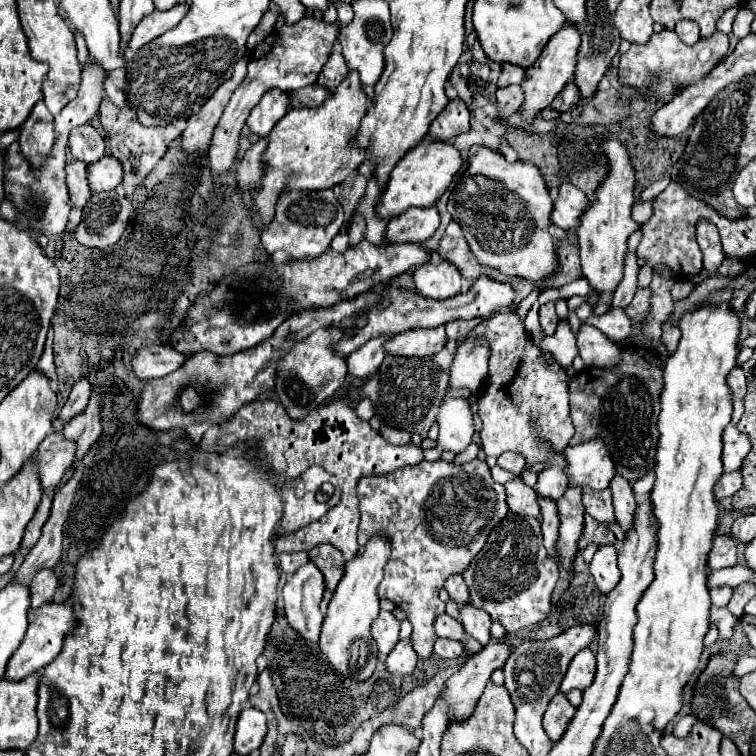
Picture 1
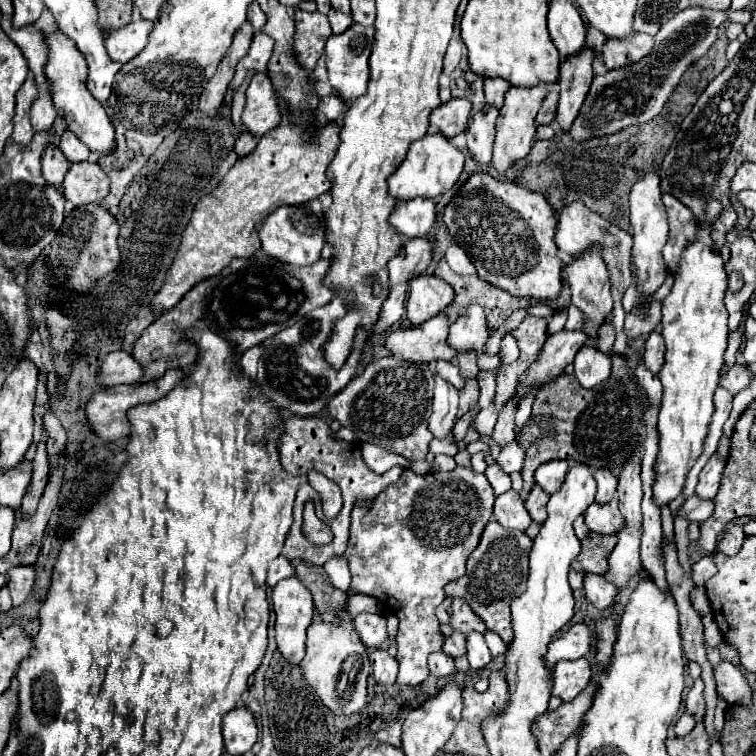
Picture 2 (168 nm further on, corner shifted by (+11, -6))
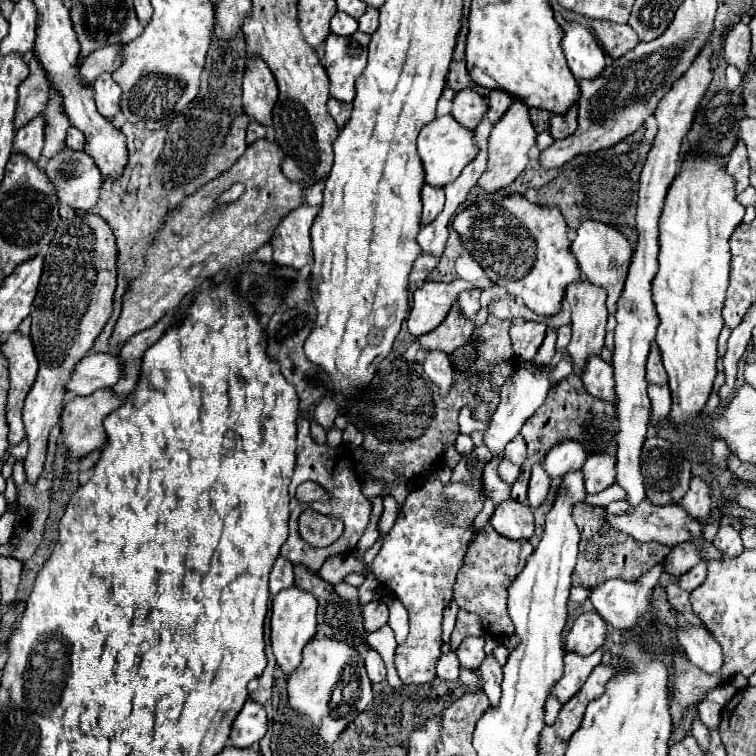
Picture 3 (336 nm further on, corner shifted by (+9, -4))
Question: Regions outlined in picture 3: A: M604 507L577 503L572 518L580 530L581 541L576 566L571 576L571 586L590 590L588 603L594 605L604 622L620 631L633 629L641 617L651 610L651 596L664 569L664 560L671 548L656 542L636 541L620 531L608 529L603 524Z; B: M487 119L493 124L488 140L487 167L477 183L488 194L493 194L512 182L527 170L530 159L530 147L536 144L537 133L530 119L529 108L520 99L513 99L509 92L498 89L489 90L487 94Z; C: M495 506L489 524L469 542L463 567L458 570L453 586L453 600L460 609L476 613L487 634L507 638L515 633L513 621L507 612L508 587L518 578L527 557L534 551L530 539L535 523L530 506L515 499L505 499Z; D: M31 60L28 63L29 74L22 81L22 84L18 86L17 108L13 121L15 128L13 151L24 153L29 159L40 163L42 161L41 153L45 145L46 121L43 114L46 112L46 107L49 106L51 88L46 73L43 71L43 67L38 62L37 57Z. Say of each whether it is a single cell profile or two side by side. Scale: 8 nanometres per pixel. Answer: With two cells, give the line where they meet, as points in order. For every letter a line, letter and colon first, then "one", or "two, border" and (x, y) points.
A: two, border (663, 562), (657, 562), (635, 580), (610, 578), (598, 583), (590, 590)
B: two, border (513, 99), (504, 112), (493, 124)
C: two, border (489, 524), (498, 533), (504, 534), (509, 538), (526, 538), (529, 540)
D: two, border (42, 115), (34, 116), (26, 124), (15, 130)

